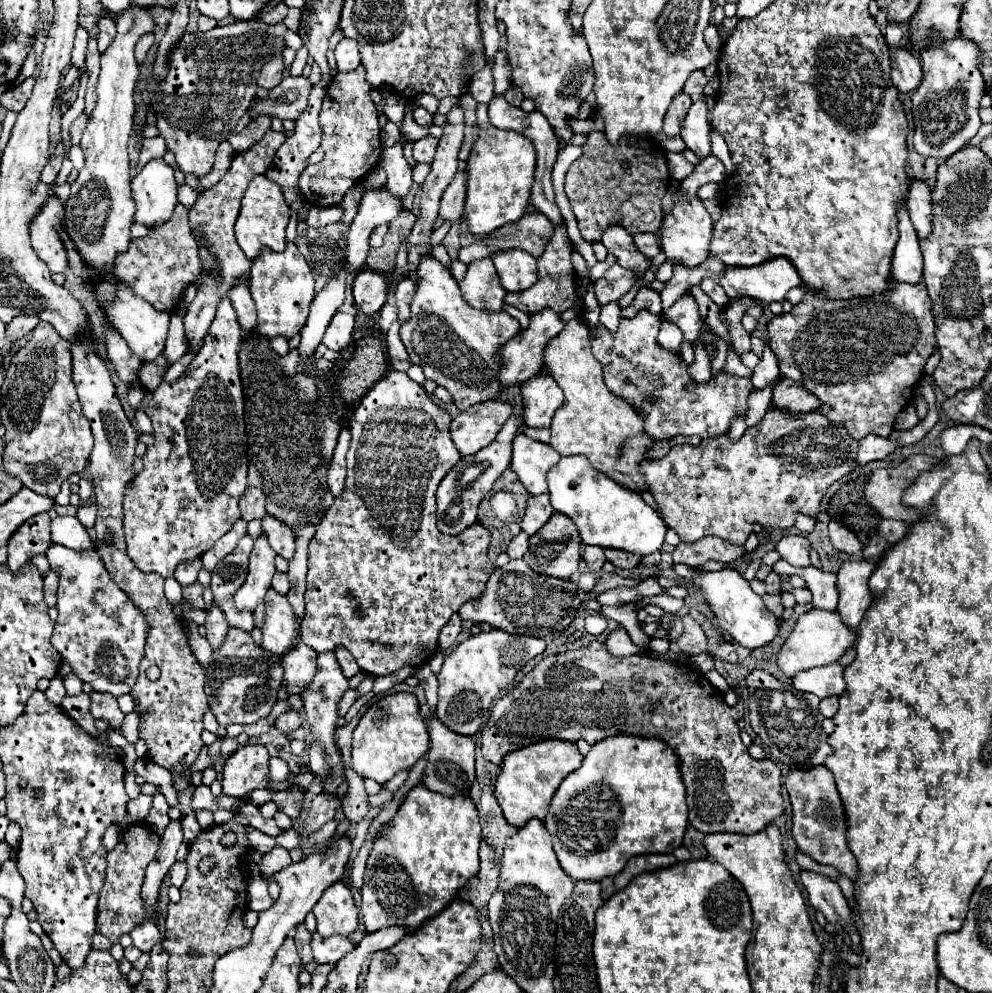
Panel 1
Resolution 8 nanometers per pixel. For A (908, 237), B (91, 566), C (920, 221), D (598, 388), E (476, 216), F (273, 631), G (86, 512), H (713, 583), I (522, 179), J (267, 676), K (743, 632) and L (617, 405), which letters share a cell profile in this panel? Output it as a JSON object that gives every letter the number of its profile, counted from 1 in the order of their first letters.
{"A":1,"B":2,"C":3,"D":4,"E":5,"F":6,"G":7,"H":8,"I":5,"J":9,"K":8,"L":4}

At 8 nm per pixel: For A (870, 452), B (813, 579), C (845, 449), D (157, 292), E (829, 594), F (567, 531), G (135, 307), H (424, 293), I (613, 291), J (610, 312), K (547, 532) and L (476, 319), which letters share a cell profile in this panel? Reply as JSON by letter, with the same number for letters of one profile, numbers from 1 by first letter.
{"A":1,"B":2,"C":3,"D":4,"E":2,"F":5,"G":6,"H":7,"I":8,"J":9,"K":5,"L":7}

